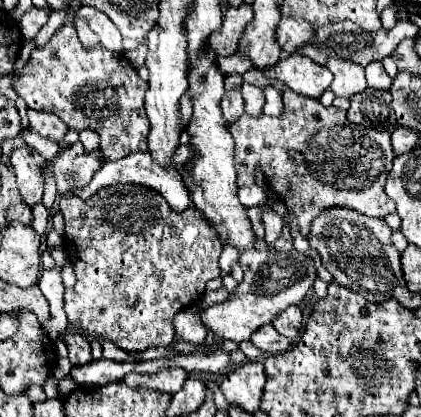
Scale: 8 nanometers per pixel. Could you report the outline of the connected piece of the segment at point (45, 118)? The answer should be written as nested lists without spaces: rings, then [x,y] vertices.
[[[29,109],[29,111],[27,111],[27,117],[29,117],[31,129],[37,131],[41,137],[51,139],[51,141],[57,141],[57,143],[63,141],[65,133],[67,133],[67,127],[63,125],[63,121],[61,121],[57,115]]]

